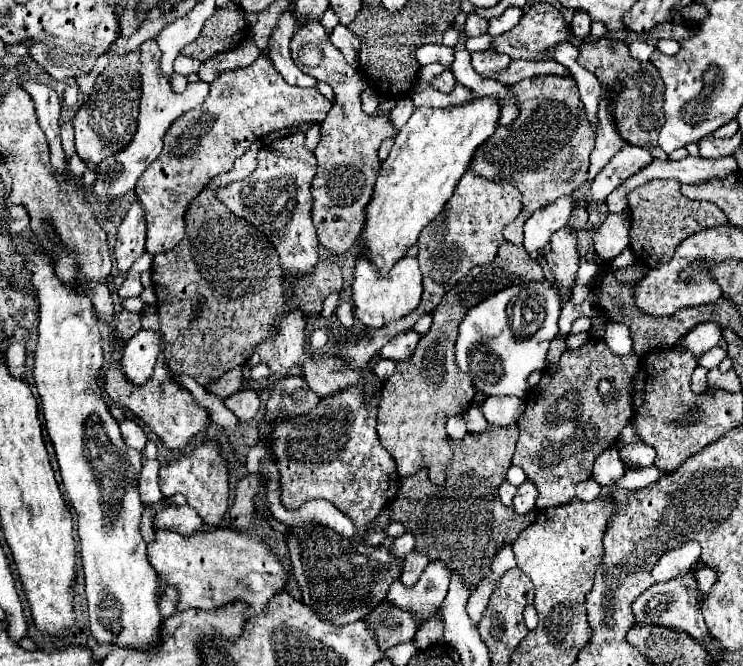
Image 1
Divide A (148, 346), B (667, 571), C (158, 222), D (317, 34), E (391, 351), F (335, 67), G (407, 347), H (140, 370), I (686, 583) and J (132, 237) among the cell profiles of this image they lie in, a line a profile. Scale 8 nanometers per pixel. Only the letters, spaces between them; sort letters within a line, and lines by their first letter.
A H
B
C
D F
E G
I
J

